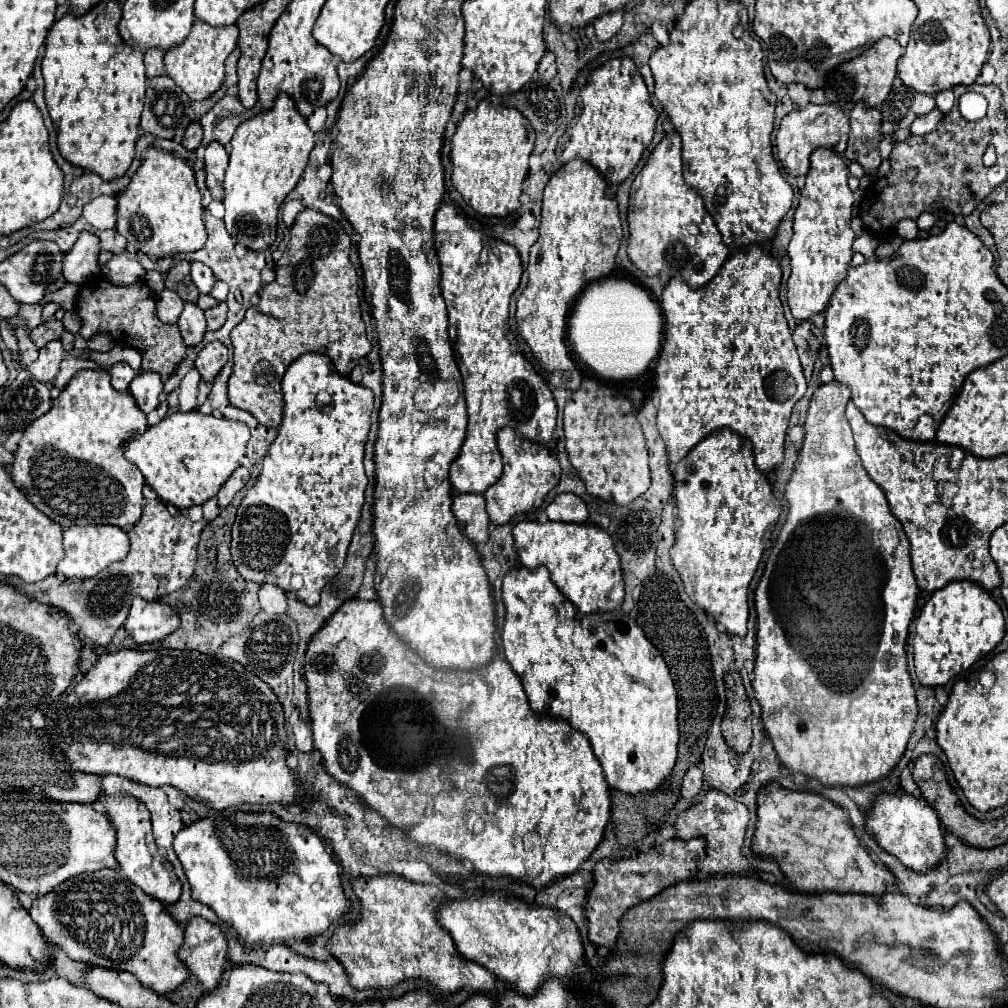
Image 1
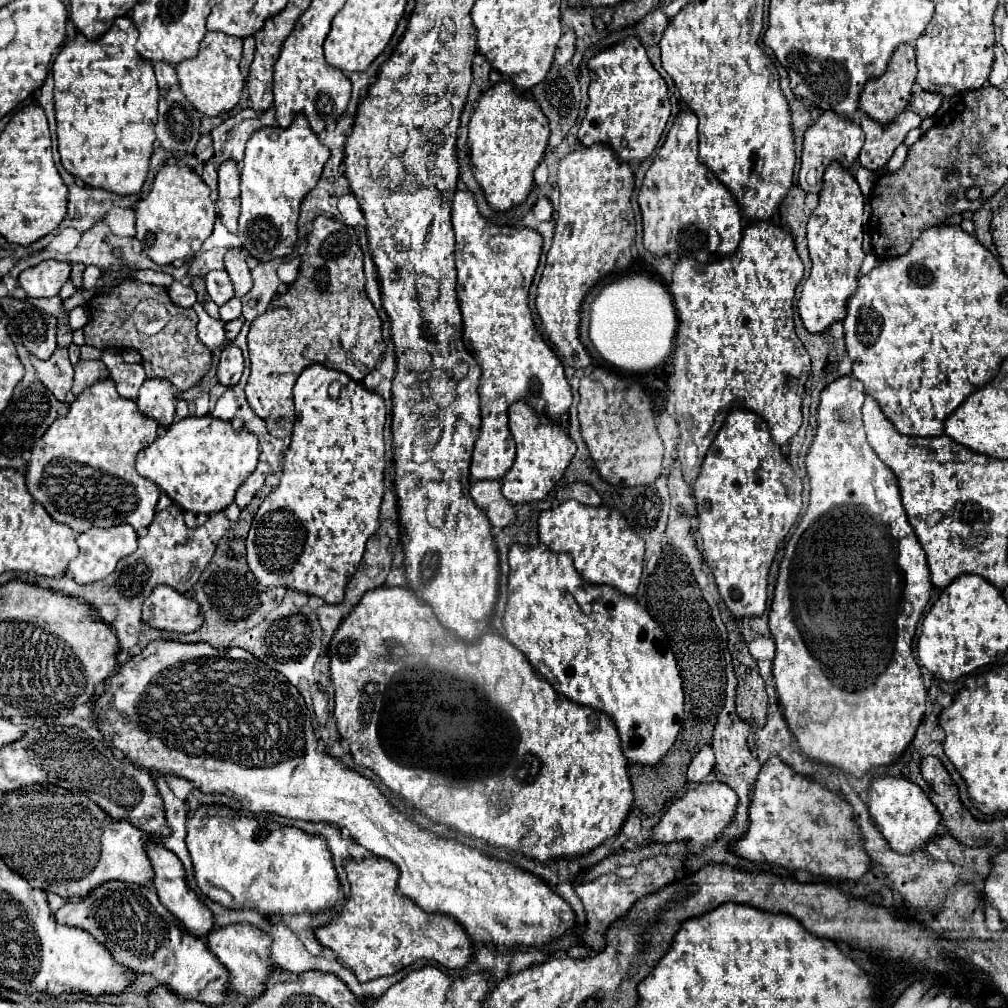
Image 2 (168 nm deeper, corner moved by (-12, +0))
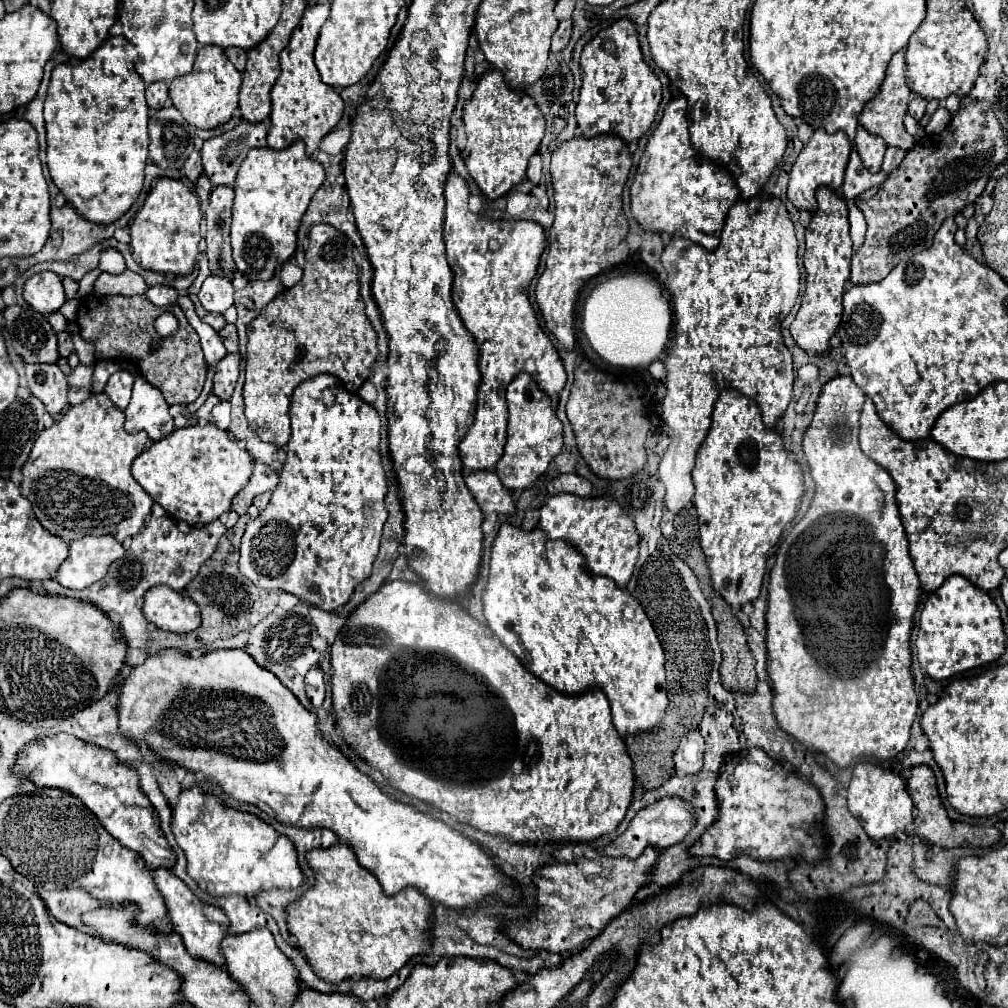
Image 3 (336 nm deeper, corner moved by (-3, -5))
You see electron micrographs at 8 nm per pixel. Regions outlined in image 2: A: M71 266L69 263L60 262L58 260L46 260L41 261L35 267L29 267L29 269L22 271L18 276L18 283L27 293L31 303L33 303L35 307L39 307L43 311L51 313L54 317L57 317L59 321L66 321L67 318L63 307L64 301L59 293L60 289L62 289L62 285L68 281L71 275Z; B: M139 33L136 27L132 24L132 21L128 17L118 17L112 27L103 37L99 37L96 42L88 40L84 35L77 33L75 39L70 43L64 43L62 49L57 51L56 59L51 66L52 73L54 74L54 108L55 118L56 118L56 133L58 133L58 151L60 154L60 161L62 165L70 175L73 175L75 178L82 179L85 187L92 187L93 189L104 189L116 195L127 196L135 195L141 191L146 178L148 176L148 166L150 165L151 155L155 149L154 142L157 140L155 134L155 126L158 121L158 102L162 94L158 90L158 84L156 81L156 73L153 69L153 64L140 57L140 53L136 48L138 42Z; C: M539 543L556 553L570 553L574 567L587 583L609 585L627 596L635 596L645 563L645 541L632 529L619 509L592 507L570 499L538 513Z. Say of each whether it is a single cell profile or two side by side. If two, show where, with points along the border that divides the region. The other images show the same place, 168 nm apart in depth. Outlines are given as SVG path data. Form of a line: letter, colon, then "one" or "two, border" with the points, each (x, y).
A: two, border (58, 295), (32, 297), (30, 299)
B: one
C: one

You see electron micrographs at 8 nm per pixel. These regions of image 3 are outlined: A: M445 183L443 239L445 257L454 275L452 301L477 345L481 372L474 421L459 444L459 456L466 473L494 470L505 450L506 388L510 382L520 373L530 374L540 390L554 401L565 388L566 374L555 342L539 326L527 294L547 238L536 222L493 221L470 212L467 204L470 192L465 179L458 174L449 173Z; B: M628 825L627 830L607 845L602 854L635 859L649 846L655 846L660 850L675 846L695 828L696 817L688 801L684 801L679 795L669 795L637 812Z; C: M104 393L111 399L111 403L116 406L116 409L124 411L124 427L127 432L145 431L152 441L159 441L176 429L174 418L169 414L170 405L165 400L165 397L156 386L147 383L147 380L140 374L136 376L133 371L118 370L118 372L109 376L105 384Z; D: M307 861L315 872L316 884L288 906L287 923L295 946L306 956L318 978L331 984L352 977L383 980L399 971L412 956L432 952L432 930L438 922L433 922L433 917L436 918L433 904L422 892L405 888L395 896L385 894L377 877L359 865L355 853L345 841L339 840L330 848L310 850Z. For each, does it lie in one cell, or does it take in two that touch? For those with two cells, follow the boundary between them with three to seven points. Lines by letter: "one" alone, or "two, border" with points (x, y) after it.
A: one
B: one
C: two, border (136, 376), (133, 380), (130, 399), (125, 410)
D: one

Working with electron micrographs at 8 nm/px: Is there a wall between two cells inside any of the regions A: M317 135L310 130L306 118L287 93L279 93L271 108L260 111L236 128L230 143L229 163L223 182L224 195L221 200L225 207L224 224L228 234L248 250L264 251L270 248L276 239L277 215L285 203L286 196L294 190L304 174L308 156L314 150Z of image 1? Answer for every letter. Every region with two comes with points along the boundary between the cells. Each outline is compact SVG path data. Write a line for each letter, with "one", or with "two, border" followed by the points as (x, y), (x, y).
A: one

